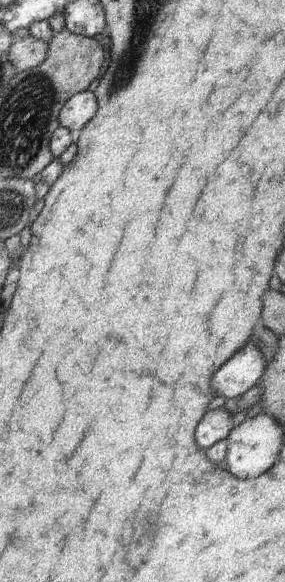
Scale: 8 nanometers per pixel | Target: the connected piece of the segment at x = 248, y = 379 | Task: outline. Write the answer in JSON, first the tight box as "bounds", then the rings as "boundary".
{"bounds":[212,342,265,400],"boundary":[[[248,342],[212,378],[216,396],[224,396],[226,400],[241,397],[260,382],[265,362],[261,350],[253,342]]]}

